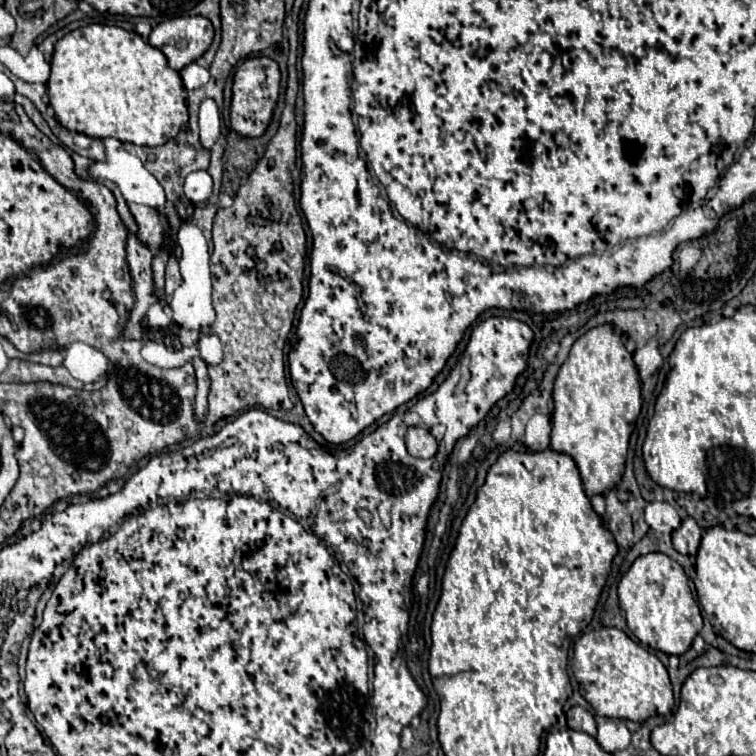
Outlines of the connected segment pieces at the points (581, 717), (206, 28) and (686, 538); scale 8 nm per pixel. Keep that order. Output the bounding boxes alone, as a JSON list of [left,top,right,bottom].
[[567,706,597,736],[149,16,213,70],[673,518,701,556]]

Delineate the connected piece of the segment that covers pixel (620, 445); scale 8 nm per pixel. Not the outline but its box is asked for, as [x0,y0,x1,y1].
[551,324,641,496]

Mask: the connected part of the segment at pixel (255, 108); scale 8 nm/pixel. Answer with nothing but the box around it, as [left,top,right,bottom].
[231,56,279,136]

